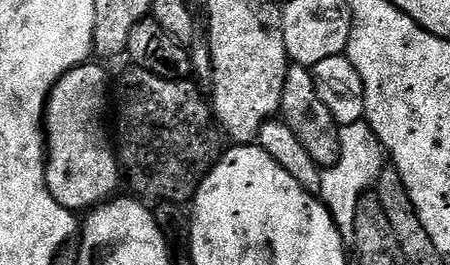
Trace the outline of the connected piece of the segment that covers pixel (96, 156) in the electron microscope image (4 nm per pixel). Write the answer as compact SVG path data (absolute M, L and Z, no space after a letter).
M87 61L74 67L50 90L46 102L44 130L46 133L46 188L60 206L75 213L86 213L105 203L115 194L120 183L120 164L112 139L102 132L102 118L106 115L106 90L111 90L112 79L95 61Z

